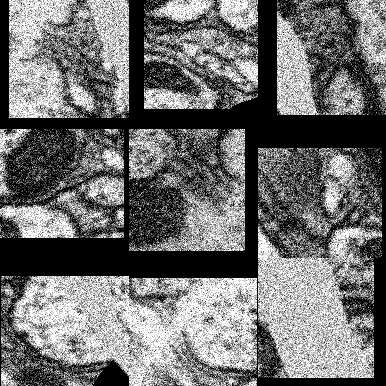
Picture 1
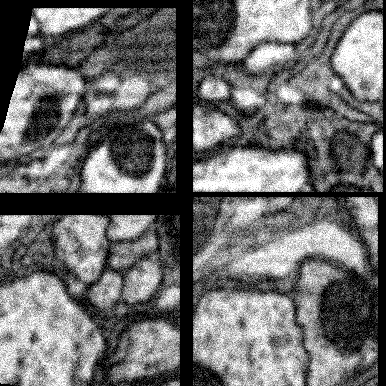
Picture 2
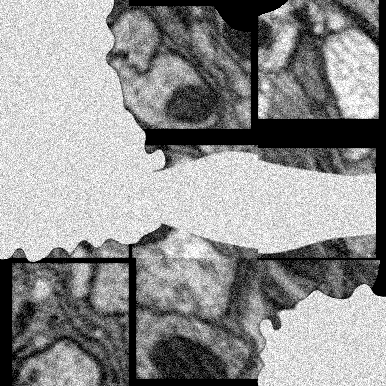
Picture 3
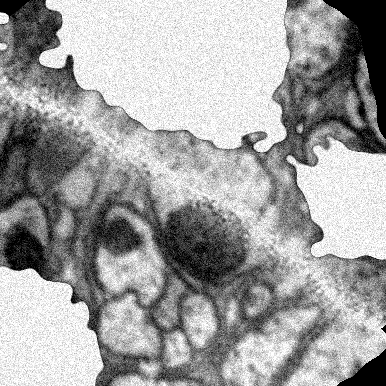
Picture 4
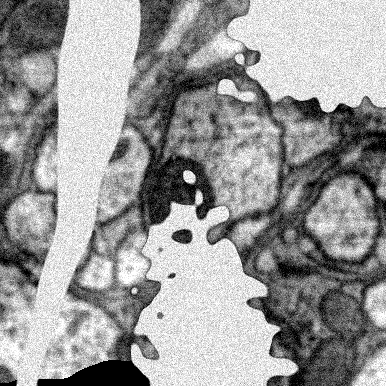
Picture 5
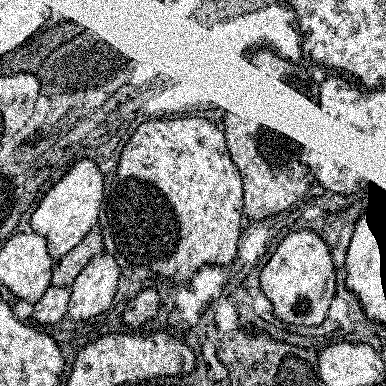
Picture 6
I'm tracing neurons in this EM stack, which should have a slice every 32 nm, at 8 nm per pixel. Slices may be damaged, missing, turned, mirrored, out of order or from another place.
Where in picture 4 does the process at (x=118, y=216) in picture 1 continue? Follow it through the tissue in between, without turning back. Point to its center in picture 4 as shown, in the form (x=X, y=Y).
(x=177, y=353)

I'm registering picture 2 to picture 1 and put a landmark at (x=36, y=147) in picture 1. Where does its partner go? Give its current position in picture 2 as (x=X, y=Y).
(x=218, y=5)

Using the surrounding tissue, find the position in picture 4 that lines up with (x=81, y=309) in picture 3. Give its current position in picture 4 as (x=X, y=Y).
(x=281, y=195)

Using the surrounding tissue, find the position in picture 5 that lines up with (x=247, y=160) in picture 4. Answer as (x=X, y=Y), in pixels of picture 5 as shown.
(x=271, y=166)

